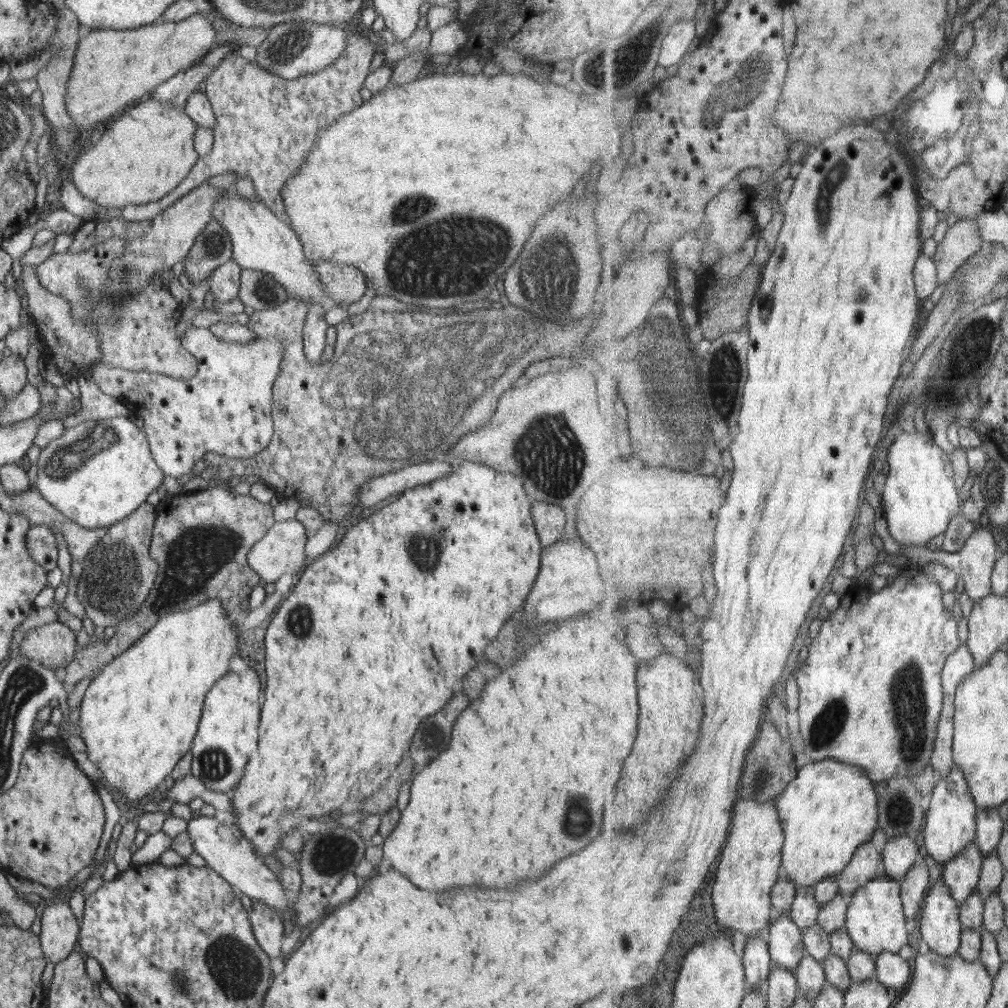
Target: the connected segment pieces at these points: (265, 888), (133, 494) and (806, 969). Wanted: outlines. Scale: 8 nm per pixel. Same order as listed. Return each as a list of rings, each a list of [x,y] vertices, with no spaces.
[[[200,815],[197,818],[192,817],[186,825],[185,830],[192,837],[195,852],[204,858],[208,867],[225,878],[238,892],[251,899],[260,899],[262,903],[276,909],[279,914],[294,912],[293,908],[289,907],[291,902],[285,894],[286,888],[282,888],[278,876],[270,871],[264,860],[256,854],[254,845],[244,836],[238,824],[222,823],[215,817]]]
[[[128,416],[84,421],[67,426],[65,434],[50,441],[38,458],[36,490],[64,516],[86,529],[108,528],[127,518],[132,511],[146,503],[147,496],[160,486],[164,472],[154,462],[148,438]]]
[[[810,954],[804,958],[796,973],[801,982],[801,990],[804,997],[815,1001],[824,993],[824,989],[828,985],[829,974],[824,963],[814,957],[814,955]]]

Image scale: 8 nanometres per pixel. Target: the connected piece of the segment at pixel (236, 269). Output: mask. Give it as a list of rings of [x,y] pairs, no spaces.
[[[232,259],[212,271],[208,281],[215,302],[228,302],[237,297],[241,274],[242,268]]]

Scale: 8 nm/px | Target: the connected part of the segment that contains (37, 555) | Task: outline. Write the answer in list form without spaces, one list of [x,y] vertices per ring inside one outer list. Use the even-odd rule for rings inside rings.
[[[46,526],[31,527],[26,532],[25,544],[30,559],[47,571],[57,567],[58,546],[53,531]]]

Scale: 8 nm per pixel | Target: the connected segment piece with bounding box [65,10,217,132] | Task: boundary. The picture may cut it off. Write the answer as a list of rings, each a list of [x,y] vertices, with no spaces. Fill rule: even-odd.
[[[216,10],[178,22],[160,20],[128,30],[100,28],[85,31],[77,44],[65,93],[66,113],[73,128],[81,132],[106,124],[112,116],[145,100],[162,82],[200,64],[215,43],[215,14]]]

